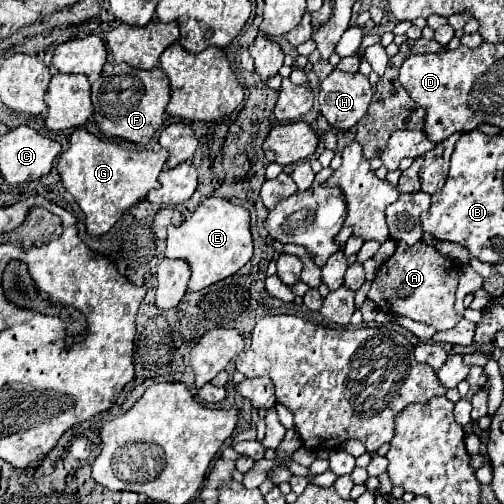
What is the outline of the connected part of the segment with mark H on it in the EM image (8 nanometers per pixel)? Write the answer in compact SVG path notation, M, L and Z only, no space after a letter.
M338 69L320 83L318 91L320 111L338 131L354 127L364 117L370 99L372 89L368 77L362 73L344 73Z

